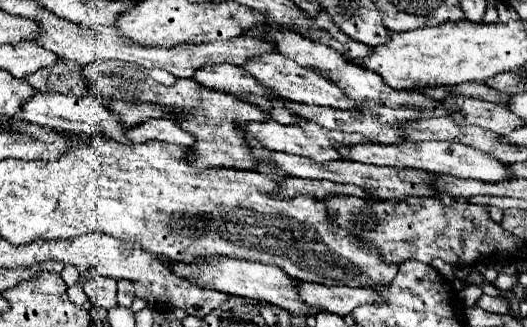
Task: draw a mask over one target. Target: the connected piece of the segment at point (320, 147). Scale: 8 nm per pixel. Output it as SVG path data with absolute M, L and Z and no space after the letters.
M301 119L299 125L281 125L277 121L253 121L249 125L241 125L241 131L245 131L249 137L257 139L263 147L273 149L273 151L285 151L285 153L297 153L297 155L305 155L311 157L315 161L331 161L331 159L339 159L337 153L337 145L357 145L357 143L369 143L369 139L365 139L363 135L357 133L341 133L341 131L329 131L317 123L309 123L305 119Z

